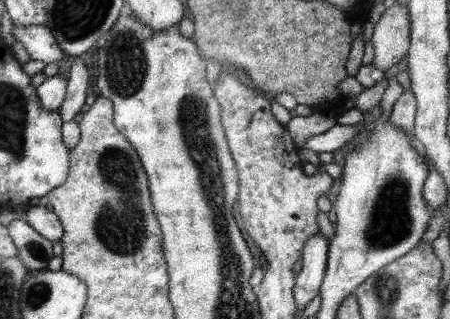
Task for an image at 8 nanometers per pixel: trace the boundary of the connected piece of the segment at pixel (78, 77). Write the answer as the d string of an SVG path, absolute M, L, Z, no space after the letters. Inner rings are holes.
M81 59L75 60L70 68L70 74L68 74L67 95L60 111L62 122L74 121L76 115L80 114L82 107L86 104L88 77L86 65Z

